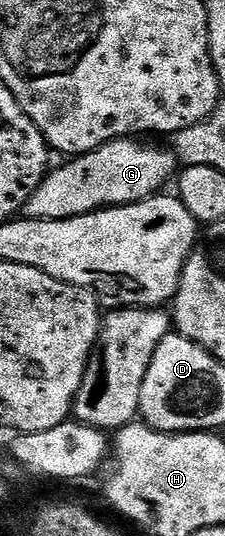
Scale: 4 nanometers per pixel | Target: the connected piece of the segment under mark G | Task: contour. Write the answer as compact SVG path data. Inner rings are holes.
M131 138L111 140L95 151L66 161L67 164L57 170L52 169L30 195L22 217L26 220L64 220L83 216L100 207L133 204L156 195L162 189L160 187L174 177L177 158L170 149L139 143Z

